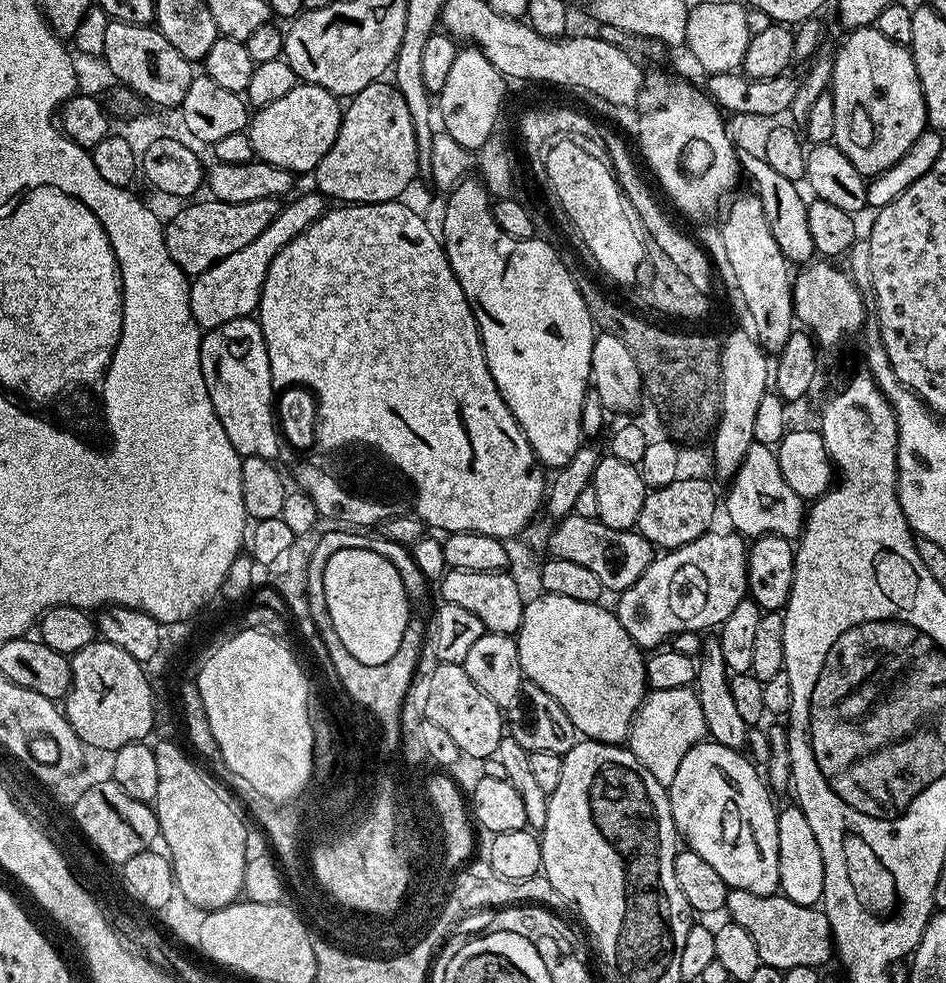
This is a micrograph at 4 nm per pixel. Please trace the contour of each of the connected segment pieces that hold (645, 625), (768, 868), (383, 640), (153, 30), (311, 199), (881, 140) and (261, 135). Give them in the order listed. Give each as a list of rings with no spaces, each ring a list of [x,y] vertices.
[[[709,530],[681,548],[673,548],[657,555],[652,565],[645,570],[642,578],[634,582],[624,592],[619,593],[620,600],[614,605],[614,611],[626,634],[630,634],[633,642],[642,650],[656,650],[663,640],[675,637],[678,632],[703,633],[704,628],[719,629],[720,625],[730,618],[734,606],[748,596],[748,544],[745,537],[735,531],[716,532]]]
[[[701,742],[695,744],[686,754],[686,758],[682,758],[682,763],[678,765],[678,774],[674,774],[674,782],[666,789],[668,793],[668,801],[672,807],[672,817],[676,823],[676,831],[682,837],[689,849],[700,855],[709,866],[714,866],[714,870],[718,870],[718,874],[722,874],[722,878],[728,884],[729,888],[737,888],[738,890],[750,890],[750,894],[762,894],[763,896],[777,895],[780,887],[780,875],[778,874],[778,815],[777,805],[772,805],[774,799],[773,793],[770,791],[765,777],[756,773],[757,765],[743,751],[735,748],[727,748],[715,742]]]
[[[340,549],[336,560],[328,564],[328,604],[332,604],[332,620],[336,620],[340,636],[344,636],[344,644],[348,644],[360,660],[368,660],[368,664],[380,664],[380,660],[388,660],[388,656],[396,652],[400,628],[404,628],[404,604],[408,600],[399,570],[388,558],[372,553],[370,549]]]
[[[109,19],[103,60],[113,71],[113,78],[135,97],[149,100],[157,109],[179,109],[194,75],[193,65],[166,38],[160,29],[146,24],[127,24]]]
[[[309,190],[305,196],[297,200],[289,199],[281,207],[279,214],[250,242],[250,246],[242,246],[230,258],[222,258],[214,266],[210,266],[204,273],[191,281],[188,293],[190,294],[190,310],[201,330],[217,328],[226,322],[234,322],[243,316],[251,317],[260,307],[262,286],[266,282],[266,270],[270,270],[270,262],[274,262],[274,254],[286,246],[302,230],[306,230],[326,211],[325,197],[315,190]]]
[[[875,26],[853,28],[847,33],[844,45],[831,61],[832,83],[830,91],[834,102],[834,134],[836,147],[854,162],[854,166],[866,178],[873,178],[880,172],[893,167],[914,145],[915,139],[926,129],[926,106],[922,86],[918,82],[916,67],[911,51],[898,42],[890,42]]]
[[[298,82],[294,90],[278,98],[278,102],[270,102],[270,106],[251,113],[246,131],[255,159],[265,160],[293,174],[315,173],[318,162],[326,158],[326,150],[330,150],[334,138],[338,138],[341,115],[341,101],[330,90],[317,84]]]

